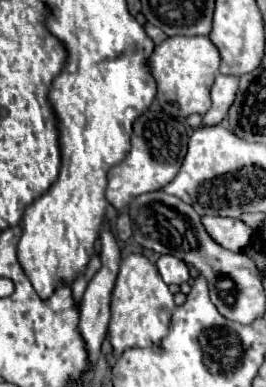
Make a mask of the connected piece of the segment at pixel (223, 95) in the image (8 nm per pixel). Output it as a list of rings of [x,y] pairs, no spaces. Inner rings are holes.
[[[218,75],[212,85],[212,107],[204,115],[204,125],[220,125],[220,121],[228,115],[238,91],[238,77]]]

